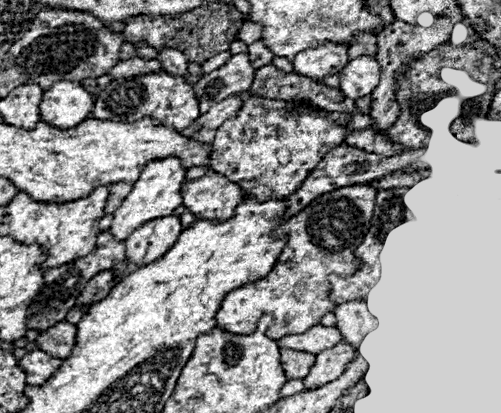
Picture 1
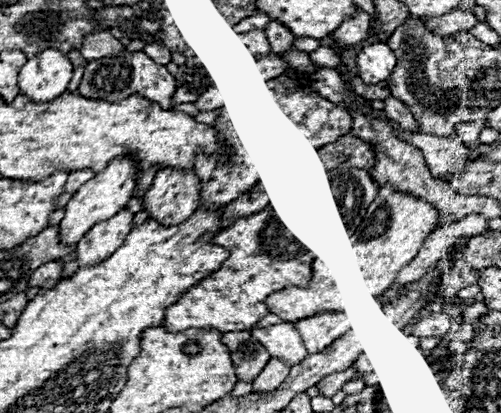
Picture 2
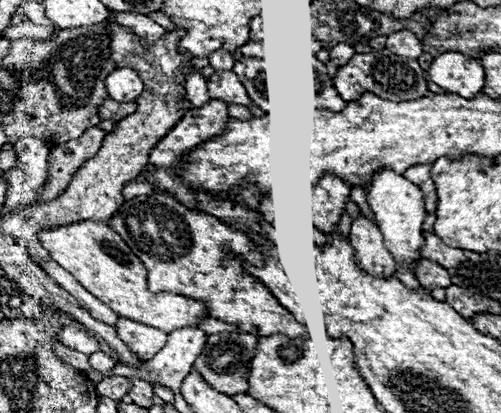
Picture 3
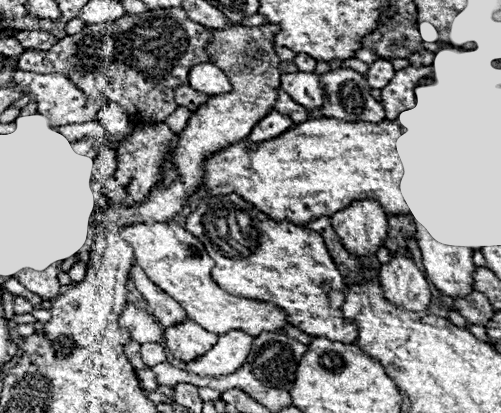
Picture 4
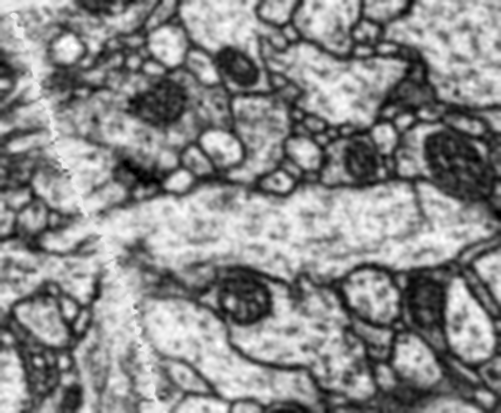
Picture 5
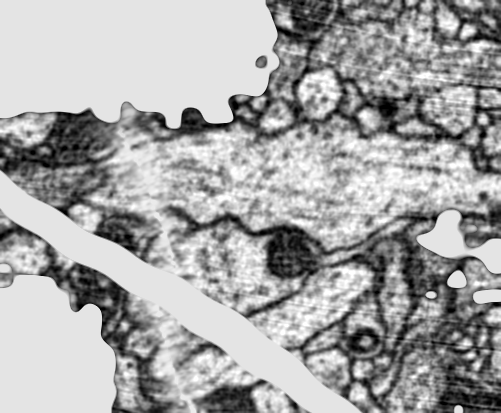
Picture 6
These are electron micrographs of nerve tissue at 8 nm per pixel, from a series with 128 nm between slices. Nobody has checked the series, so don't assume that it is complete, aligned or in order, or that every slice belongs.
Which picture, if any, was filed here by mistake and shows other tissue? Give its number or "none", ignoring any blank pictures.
none

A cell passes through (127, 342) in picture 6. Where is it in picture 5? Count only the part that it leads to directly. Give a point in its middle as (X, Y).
(376, 336)

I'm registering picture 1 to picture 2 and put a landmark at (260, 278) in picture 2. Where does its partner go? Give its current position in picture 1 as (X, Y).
(305, 279)

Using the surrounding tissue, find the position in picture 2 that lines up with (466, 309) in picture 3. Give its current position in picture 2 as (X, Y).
(11, 314)

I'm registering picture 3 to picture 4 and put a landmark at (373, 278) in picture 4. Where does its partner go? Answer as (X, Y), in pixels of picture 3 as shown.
(339, 264)

